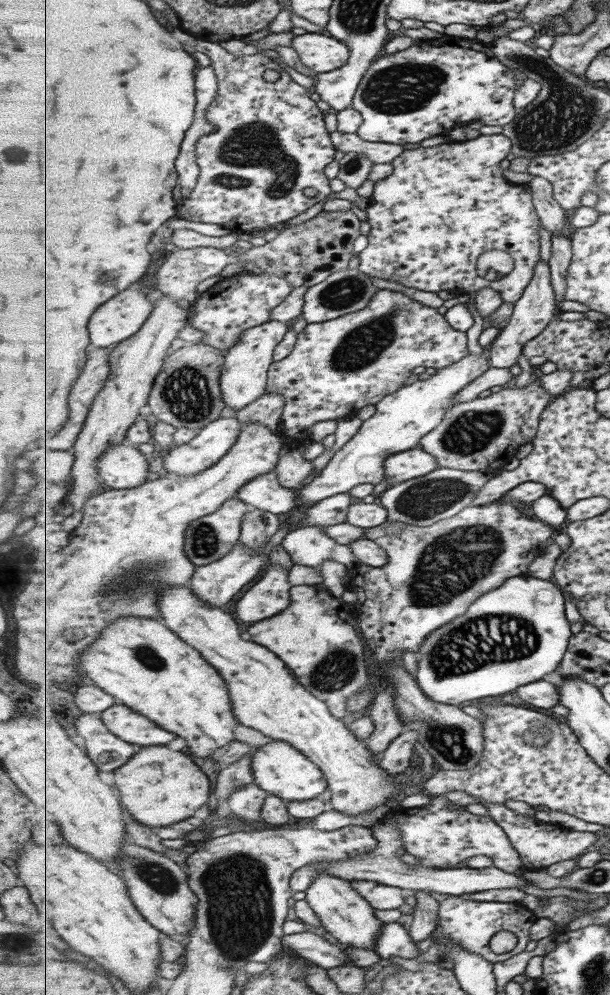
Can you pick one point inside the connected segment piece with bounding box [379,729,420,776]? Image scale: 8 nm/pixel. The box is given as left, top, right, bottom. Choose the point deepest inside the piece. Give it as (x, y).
(396, 759)

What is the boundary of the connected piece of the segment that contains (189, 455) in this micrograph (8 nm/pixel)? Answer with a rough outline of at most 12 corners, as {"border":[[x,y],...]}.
{"border":[[219,418],[163,452],[171,474],[197,475],[233,448],[243,423]]}

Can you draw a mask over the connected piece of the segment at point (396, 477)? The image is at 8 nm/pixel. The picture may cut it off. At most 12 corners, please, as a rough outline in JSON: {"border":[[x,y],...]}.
{"border":[[425,449],[386,458],[385,482],[375,484],[375,504],[389,487],[439,468]]}

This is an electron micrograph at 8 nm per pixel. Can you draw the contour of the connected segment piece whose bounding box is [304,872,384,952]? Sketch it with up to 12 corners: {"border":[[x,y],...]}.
{"border":[[325,874],[304,899],[342,946],[375,952],[384,923],[350,881]]}

